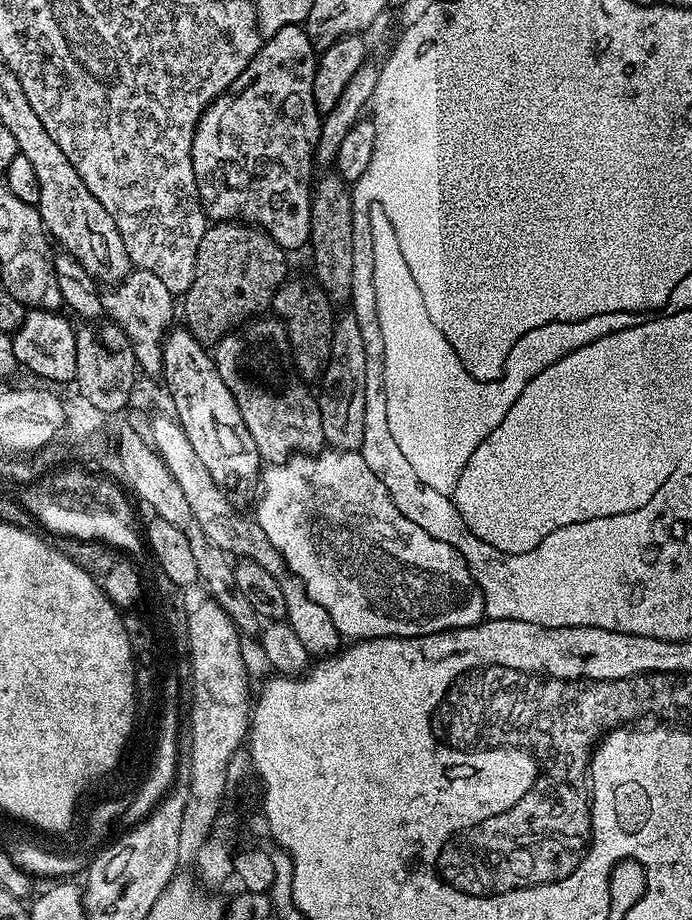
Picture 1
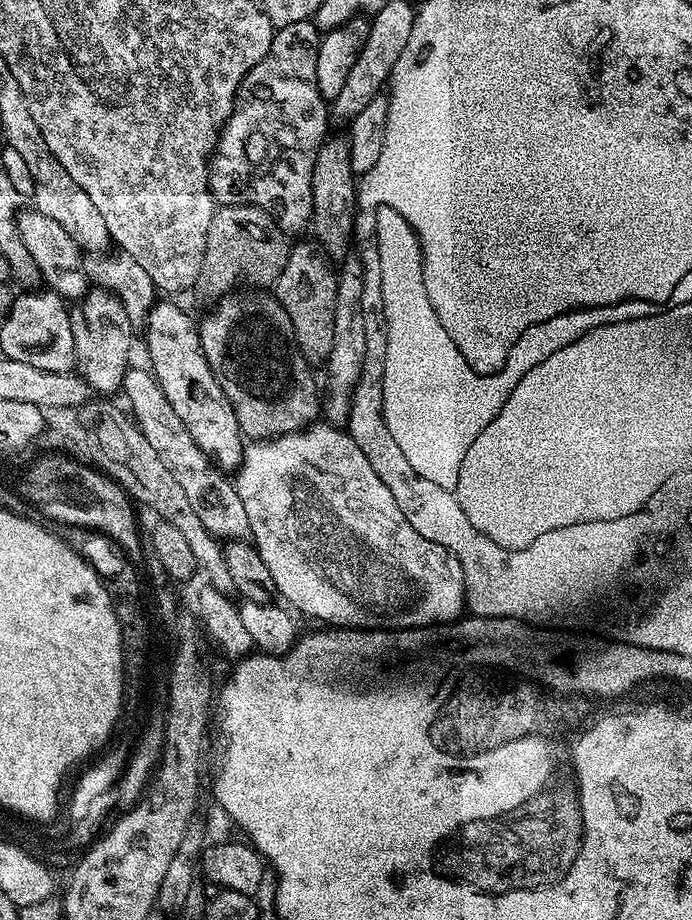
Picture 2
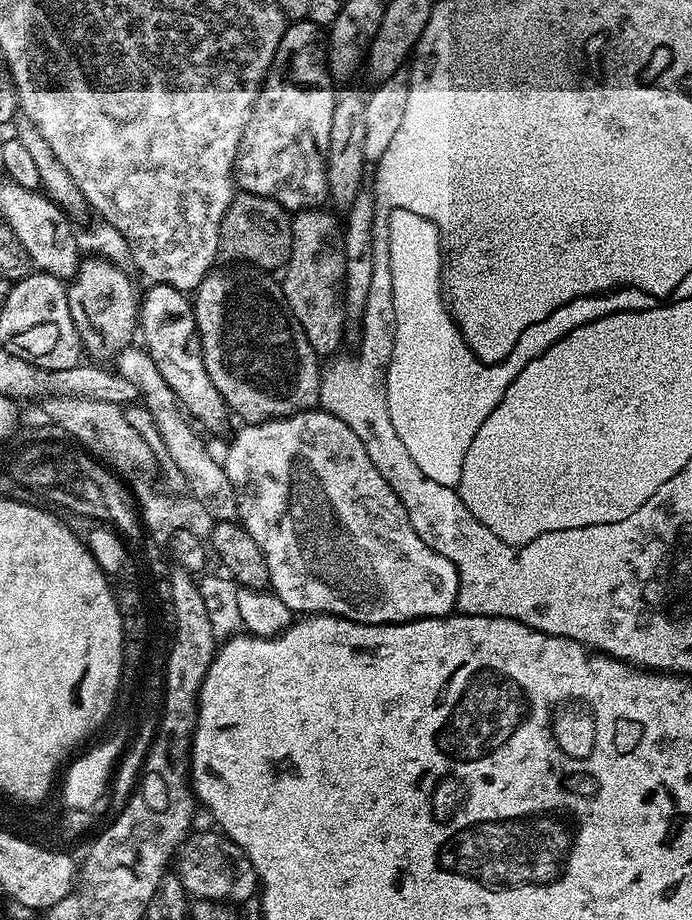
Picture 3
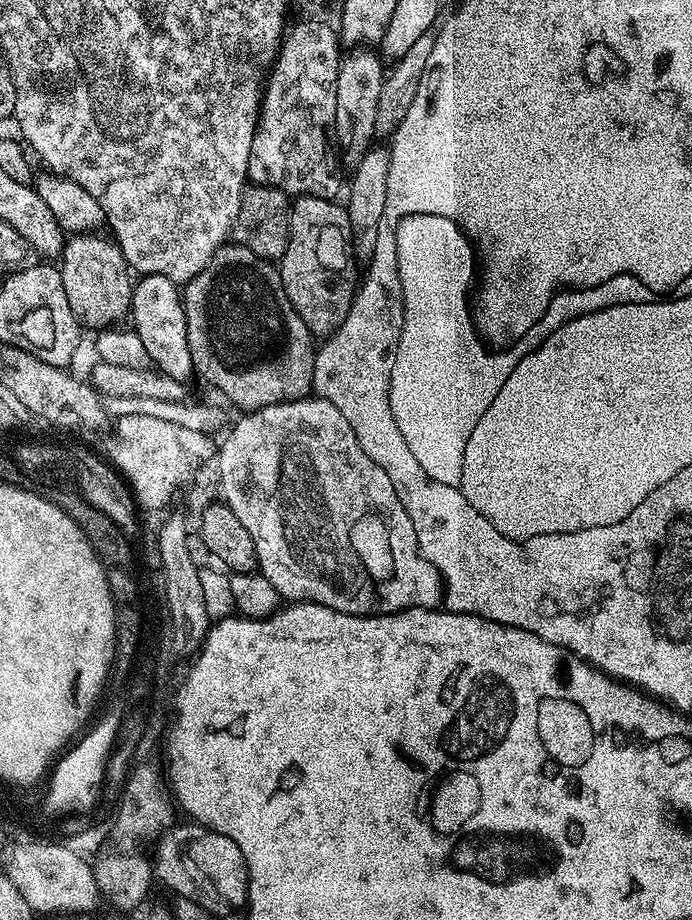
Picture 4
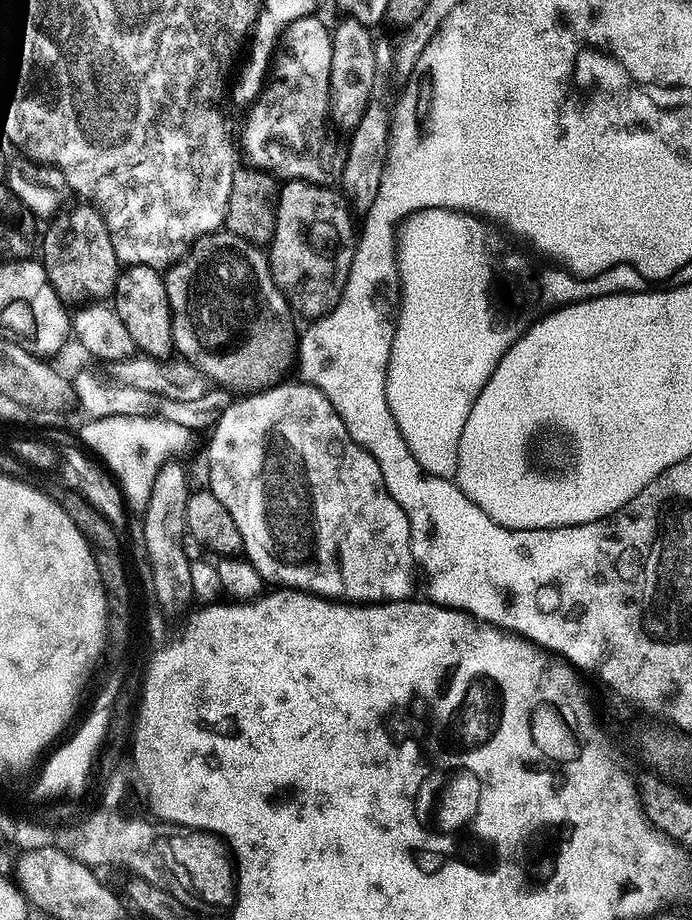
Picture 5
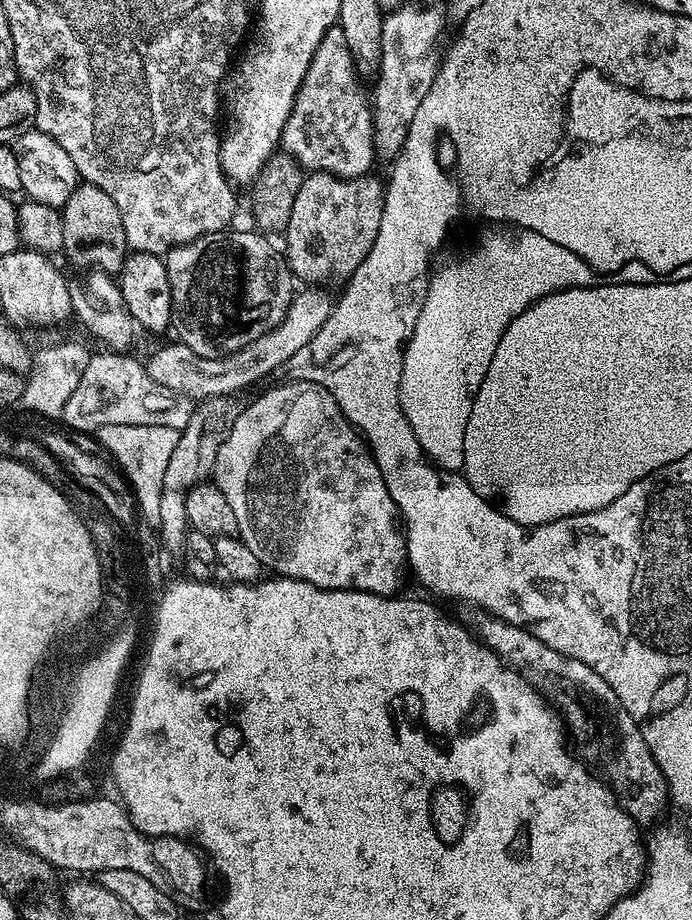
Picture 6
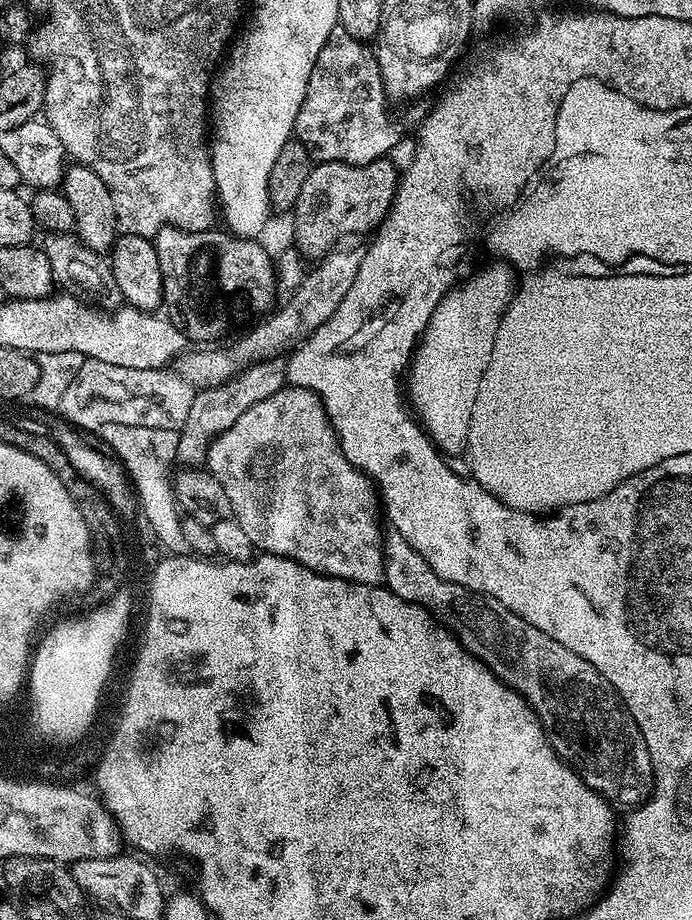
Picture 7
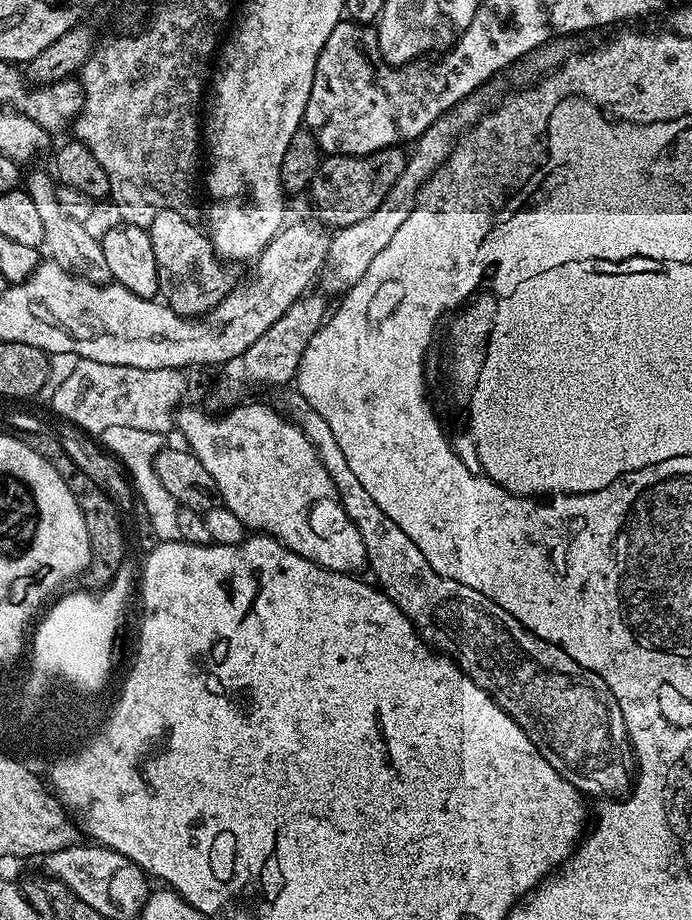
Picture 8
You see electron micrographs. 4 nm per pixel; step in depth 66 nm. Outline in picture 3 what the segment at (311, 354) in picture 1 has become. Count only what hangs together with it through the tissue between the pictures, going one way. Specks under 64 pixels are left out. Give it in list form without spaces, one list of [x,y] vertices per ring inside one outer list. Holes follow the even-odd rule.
[[[309,208],[295,213],[292,222],[292,249],[288,263],[282,269],[282,295],[288,311],[298,322],[306,342],[310,342],[317,357],[328,358],[337,351],[344,334],[344,261],[341,221],[331,216],[331,211]],[[333,351],[333,352],[332,352]],[[332,352],[332,353],[331,353]]]

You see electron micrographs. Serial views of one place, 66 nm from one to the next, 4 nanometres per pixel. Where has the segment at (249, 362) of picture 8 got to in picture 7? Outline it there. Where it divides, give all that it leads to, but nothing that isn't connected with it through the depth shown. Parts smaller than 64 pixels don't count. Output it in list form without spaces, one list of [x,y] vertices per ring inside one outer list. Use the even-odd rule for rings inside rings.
[[[280,358],[259,360],[256,364],[231,376],[218,386],[201,388],[197,391],[194,402],[190,402],[190,414],[186,414],[186,422],[178,429],[178,448],[176,460],[184,466],[200,466],[207,461],[208,447],[216,437],[222,435],[250,406],[258,406],[266,398],[278,394],[278,390],[286,387],[286,364]]]

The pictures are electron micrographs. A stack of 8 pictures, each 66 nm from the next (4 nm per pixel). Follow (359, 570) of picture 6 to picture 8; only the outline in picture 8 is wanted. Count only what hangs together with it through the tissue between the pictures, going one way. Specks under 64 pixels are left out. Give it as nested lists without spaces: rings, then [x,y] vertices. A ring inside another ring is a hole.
[[[241,403],[239,406],[225,411],[217,418],[209,414],[203,407],[181,407],[174,417],[175,427],[180,428],[184,435],[183,443],[206,466],[210,478],[214,478],[217,497],[222,501],[223,507],[228,508],[243,522],[245,529],[256,534],[273,536],[279,544],[294,550],[294,554],[302,554],[310,562],[335,572],[359,573],[359,568],[365,567],[368,555],[366,546],[362,542],[362,534],[350,522],[347,516],[337,515],[336,524],[316,524],[308,511],[317,504],[320,508],[328,508],[334,504],[331,495],[324,496],[320,488],[311,488],[317,480],[322,486],[328,484],[328,475],[316,453],[316,447],[302,434],[300,427],[295,424],[283,411],[275,412],[264,404]]]

